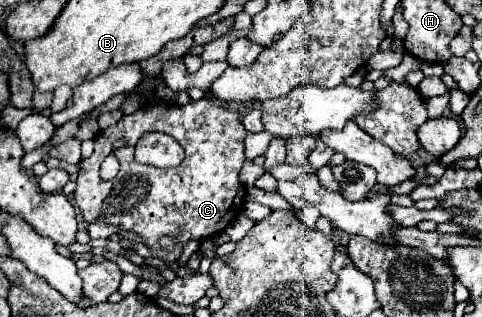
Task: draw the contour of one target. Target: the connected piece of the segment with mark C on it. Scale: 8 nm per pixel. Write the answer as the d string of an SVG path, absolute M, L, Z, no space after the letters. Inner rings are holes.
M207 98L185 106L149 104L135 114L123 116L119 124L103 130L95 138L93 156L81 160L73 198L89 224L105 222L133 232L143 238L153 256L163 262L177 262L189 240L203 240L223 232L243 210L245 186L237 178L245 162L243 138L245 128L237 114L215 106ZM145 132L165 132L175 136L175 140L187 150L183 164L171 170L137 164L133 160L133 148ZM119 138L125 140L125 146L113 148ZM107 154L115 154L121 162L117 176L111 180L103 180L99 174L101 162ZM161 234L177 236L177 248L173 252L159 248L157 240Z

